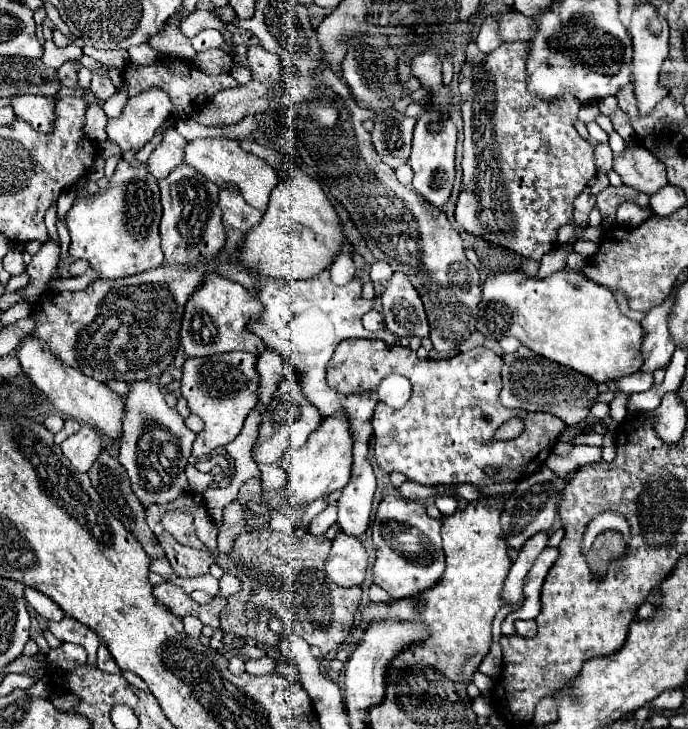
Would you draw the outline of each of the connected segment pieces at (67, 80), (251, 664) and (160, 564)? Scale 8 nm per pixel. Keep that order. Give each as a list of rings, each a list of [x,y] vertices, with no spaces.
[[[64,63],[60,69],[58,69],[58,83],[60,85],[66,85],[66,87],[76,87],[78,83],[78,73],[76,73],[76,67],[72,63]]]
[[[264,657],[264,659],[258,659],[258,661],[250,659],[246,663],[246,671],[252,673],[252,675],[272,675],[272,673],[276,673],[276,663],[270,657]]]
[[[162,559],[162,561],[152,561],[152,571],[156,571],[156,573],[164,575],[166,579],[168,579],[168,577],[170,577],[170,579],[176,579],[176,577],[178,577],[178,575],[174,573],[172,565],[168,563],[168,559]]]

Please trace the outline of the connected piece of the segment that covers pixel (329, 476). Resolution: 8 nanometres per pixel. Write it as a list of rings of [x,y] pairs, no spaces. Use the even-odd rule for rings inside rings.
[[[346,415],[326,417],[322,425],[310,435],[306,445],[296,451],[286,451],[286,455],[282,455],[278,465],[288,473],[284,495],[292,503],[302,505],[346,487],[352,471],[352,445],[354,437],[350,435],[350,423],[346,423]]]

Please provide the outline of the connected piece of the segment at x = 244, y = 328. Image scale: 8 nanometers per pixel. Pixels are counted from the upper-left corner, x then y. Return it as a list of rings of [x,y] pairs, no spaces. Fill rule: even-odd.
[[[208,275],[204,285],[186,303],[186,313],[182,319],[180,341],[186,357],[208,357],[228,351],[250,351],[260,355],[266,345],[258,335],[252,335],[248,325],[260,319],[264,307],[256,295],[246,291],[240,283],[230,281],[220,275]]]

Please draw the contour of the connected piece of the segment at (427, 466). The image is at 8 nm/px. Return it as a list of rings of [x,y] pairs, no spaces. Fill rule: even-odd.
[[[350,339],[342,341],[338,349],[334,351],[330,363],[328,363],[328,385],[334,387],[340,393],[358,393],[364,389],[376,391],[380,381],[390,373],[400,373],[410,379],[412,383],[412,397],[402,409],[392,409],[386,403],[378,403],[374,409],[372,425],[374,425],[374,457],[378,465],[386,471],[402,471],[410,481],[422,483],[422,485],[462,485],[470,483],[474,487],[486,487],[492,483],[504,483],[504,481],[520,481],[534,471],[538,471],[548,455],[552,453],[558,435],[564,431],[566,423],[562,419],[550,415],[550,413],[528,413],[522,409],[506,409],[500,403],[500,389],[502,389],[502,377],[500,377],[502,357],[486,347],[476,347],[466,353],[458,353],[452,359],[420,359],[412,349],[396,345],[392,349],[386,349],[382,341],[370,341],[370,339]],[[510,419],[522,419],[524,431],[520,437],[510,441],[490,441],[494,431],[510,421]],[[486,467],[496,467],[496,477],[488,477],[484,473]]]

